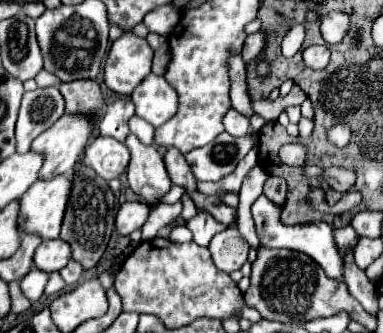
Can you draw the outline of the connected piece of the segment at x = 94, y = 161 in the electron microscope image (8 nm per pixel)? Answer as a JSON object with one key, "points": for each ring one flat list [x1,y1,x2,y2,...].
{"points":[[98,136,86,146,82,164,92,168,100,178,112,180,126,170,128,160,130,160,130,152,124,144,108,136]]}

